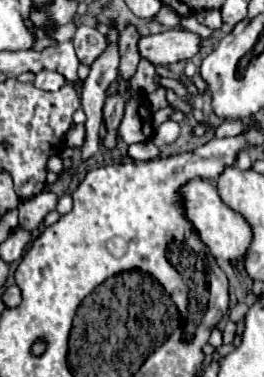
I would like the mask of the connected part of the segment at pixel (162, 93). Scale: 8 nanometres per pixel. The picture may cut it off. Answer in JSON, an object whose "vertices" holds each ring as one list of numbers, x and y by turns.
{"vertices":[[160,87,160,89,156,89,154,93,150,93,150,95,148,95,148,103,150,103,150,109,152,109,152,111,158,111,158,109,168,107,168,103,166,103,166,89]]}

